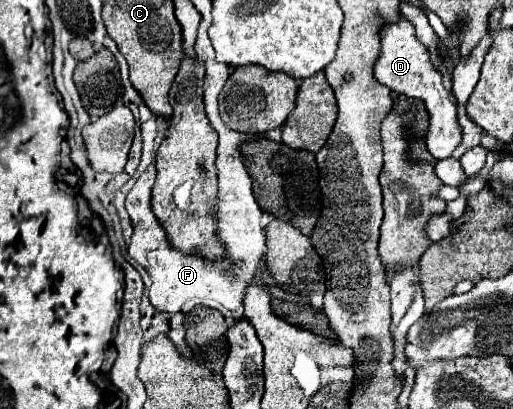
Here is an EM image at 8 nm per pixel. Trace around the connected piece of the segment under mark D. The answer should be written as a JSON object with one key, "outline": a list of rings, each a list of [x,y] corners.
{"outline":[[[400,17],[398,23],[386,25],[382,29],[382,49],[374,65],[374,77],[378,83],[390,87],[394,93],[400,95],[404,93],[406,97],[418,97],[426,103],[426,109],[432,117],[432,127],[426,133],[426,147],[432,153],[432,157],[450,157],[452,151],[462,141],[456,103],[452,99],[452,93],[446,91],[442,75],[432,67],[426,47],[416,39],[412,25],[404,17]]]}

